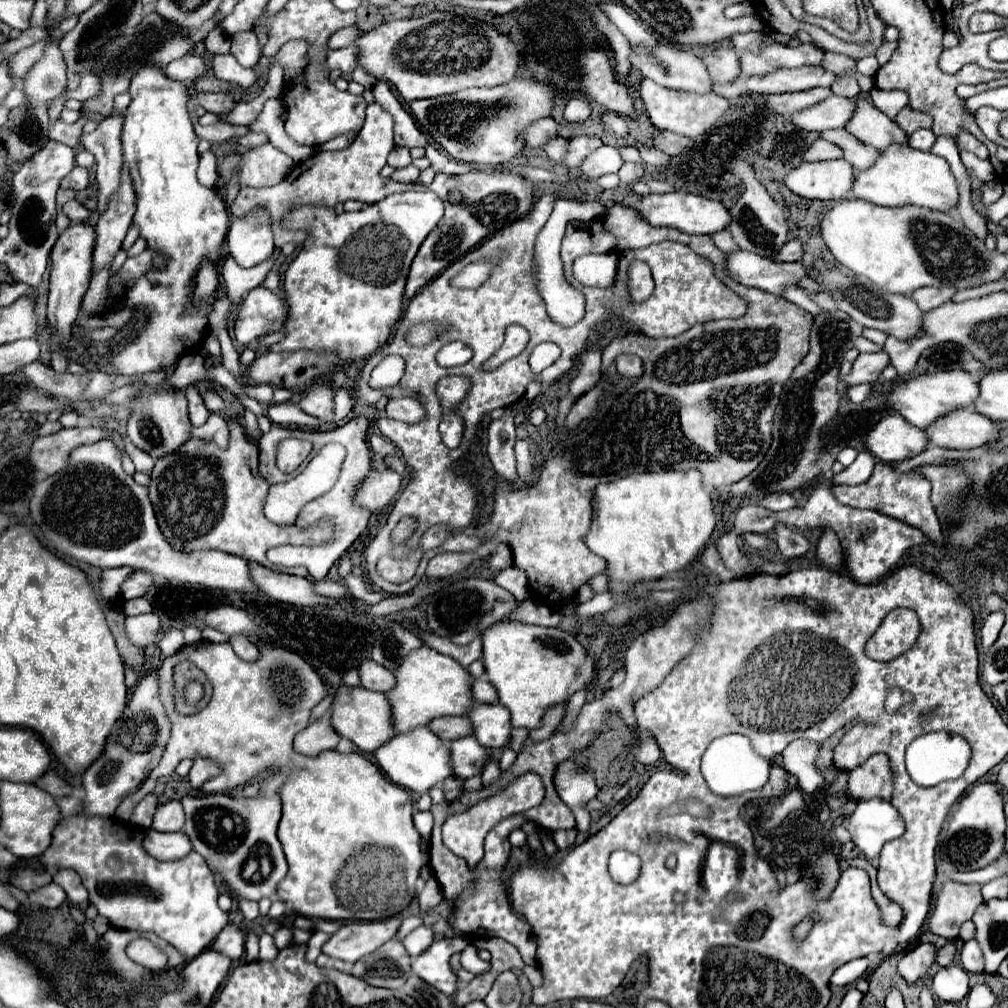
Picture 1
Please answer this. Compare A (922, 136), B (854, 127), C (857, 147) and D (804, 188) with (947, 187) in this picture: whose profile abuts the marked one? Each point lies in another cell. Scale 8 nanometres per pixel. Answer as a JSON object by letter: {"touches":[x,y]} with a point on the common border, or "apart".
{"A":{"touches":[918,149]},"B":{"touches":[894,143]},"C":{"touches":[870,165]},"D":{"touches":[853,184]}}

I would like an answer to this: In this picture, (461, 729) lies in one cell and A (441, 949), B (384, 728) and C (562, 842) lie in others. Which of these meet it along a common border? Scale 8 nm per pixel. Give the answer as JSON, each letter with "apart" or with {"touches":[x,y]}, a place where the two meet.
{"A":"apart","B":"apart","C":"apart"}

